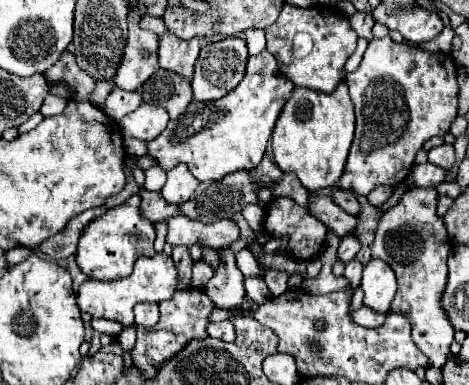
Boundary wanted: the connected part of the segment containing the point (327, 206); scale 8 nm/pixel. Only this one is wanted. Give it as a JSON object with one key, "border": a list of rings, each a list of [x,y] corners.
{"border":[[[310,194],[310,214],[320,218],[328,228],[332,228],[340,238],[346,234],[358,232],[358,216],[344,212],[334,204],[330,196],[314,196]]]}

